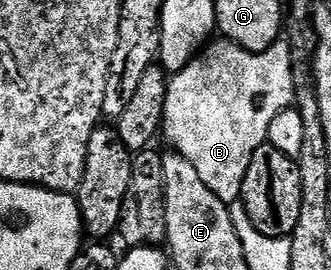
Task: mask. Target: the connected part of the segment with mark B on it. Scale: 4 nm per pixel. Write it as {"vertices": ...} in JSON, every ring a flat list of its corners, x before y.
{"vertices":[[217,38,206,43,193,61,170,79,163,136,169,139,172,151,195,166,215,197,229,205,241,199,251,158,267,143,275,114,294,100,293,50,288,39,278,39,262,52,249,52,230,40]]}

